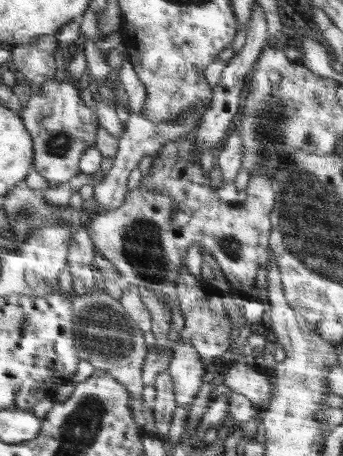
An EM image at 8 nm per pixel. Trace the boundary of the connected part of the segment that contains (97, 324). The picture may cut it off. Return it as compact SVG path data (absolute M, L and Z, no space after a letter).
M95 288L85 296L76 295L72 300L72 309L74 309L72 333L81 360L88 361L95 369L108 371L131 392L134 398L140 399L145 387L142 381L142 366L149 351L143 332L134 319L118 300Z

